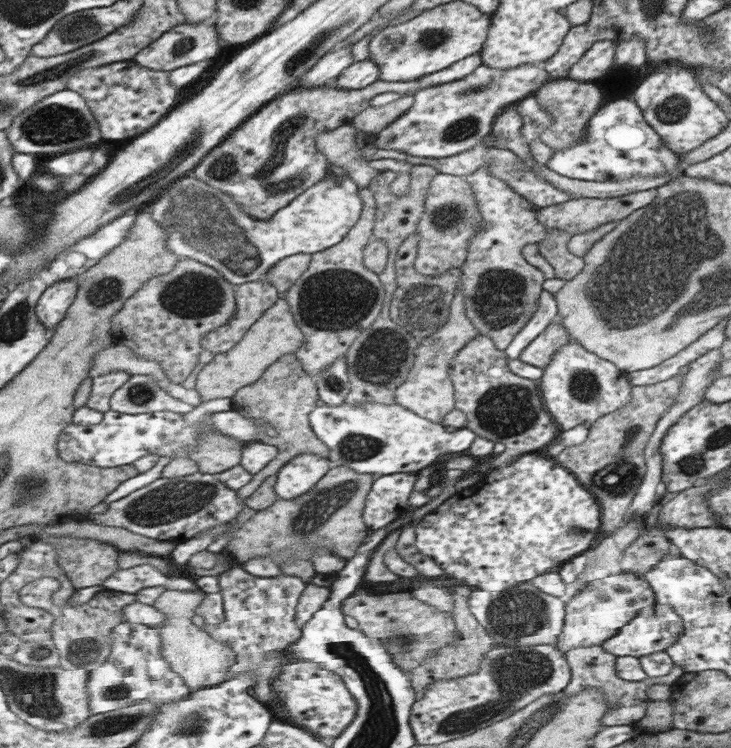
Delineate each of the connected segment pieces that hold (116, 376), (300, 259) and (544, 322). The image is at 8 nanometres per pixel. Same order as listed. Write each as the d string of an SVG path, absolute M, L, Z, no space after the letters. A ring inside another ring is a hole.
M111 372L99 378L93 378L93 386L91 386L91 394L89 394L89 408L95 408L103 414L113 410L113 396L117 394L117 390L121 390L133 376L129 372Z
M293 254L283 262L277 262L277 266L273 266L267 272L267 280L277 288L277 292L287 294L287 290L301 278L301 274L309 270L309 262L311 262L309 254Z
M547 292L541 294L539 300L539 310L537 314L533 314L533 318L521 328L521 332L513 338L513 342L503 350L507 354L509 360L517 360L521 356L521 352L541 334L545 332L545 328L557 318L557 304L553 300L553 296L549 296Z

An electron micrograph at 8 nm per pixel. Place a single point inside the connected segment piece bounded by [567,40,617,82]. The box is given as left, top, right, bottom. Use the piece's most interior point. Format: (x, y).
(599, 59)

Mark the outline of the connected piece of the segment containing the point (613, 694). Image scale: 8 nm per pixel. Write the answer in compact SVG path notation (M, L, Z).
M579 646L579 648L567 650L563 656L565 656L567 664L569 664L571 680L565 686L565 690L561 690L561 696L567 698L567 696L575 696L575 694L579 694L579 692L583 692L587 688L601 688L601 692L607 698L607 706L609 706L607 708L607 714L601 718L601 722L605 726L609 726L609 728L611 726L633 726L633 724L637 724L645 716L645 708L649 704L647 688L651 684L667 684L667 686L671 686L683 674L683 670L677 664L673 664L671 674L665 676L665 678L657 678L657 680L645 678L641 682L627 682L627 680L621 680L617 676L617 670L615 670L615 660L617 658L613 654L609 654L609 652L605 652L601 646Z

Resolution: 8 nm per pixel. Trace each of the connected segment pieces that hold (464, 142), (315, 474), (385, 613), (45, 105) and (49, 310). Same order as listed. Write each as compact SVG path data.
M479 66L461 80L413 92L413 106L369 142L379 150L395 150L415 158L439 160L469 152L473 146L491 140L493 122L501 108L529 98L545 82L549 82L549 74L541 66L519 66L511 70Z
M301 454L299 458L287 462L275 474L275 494L279 500L295 500L303 496L307 490L315 488L315 484L325 476L331 468L331 462L315 456L315 454Z
M359 590L345 598L339 610L343 616L351 616L359 626L357 630L363 632L367 638L381 640L381 646L391 652L401 672L417 670L423 660L435 656L439 648L449 646L453 642L453 632L457 630L457 626L453 626L451 614L427 608L419 602L419 598L413 598L411 590L381 596L373 596L365 590Z
M63 90L61 94L53 94L45 102L33 106L23 116L15 118L13 126L7 130L13 146L19 154L73 154L79 150L87 150L93 144L101 142L101 122L97 120L89 100L77 90Z
M79 280L59 282L45 292L45 298L41 298L41 302L37 306L37 316L51 334L59 328L59 324L67 318L71 306L75 304L77 294L79 294L77 282Z

